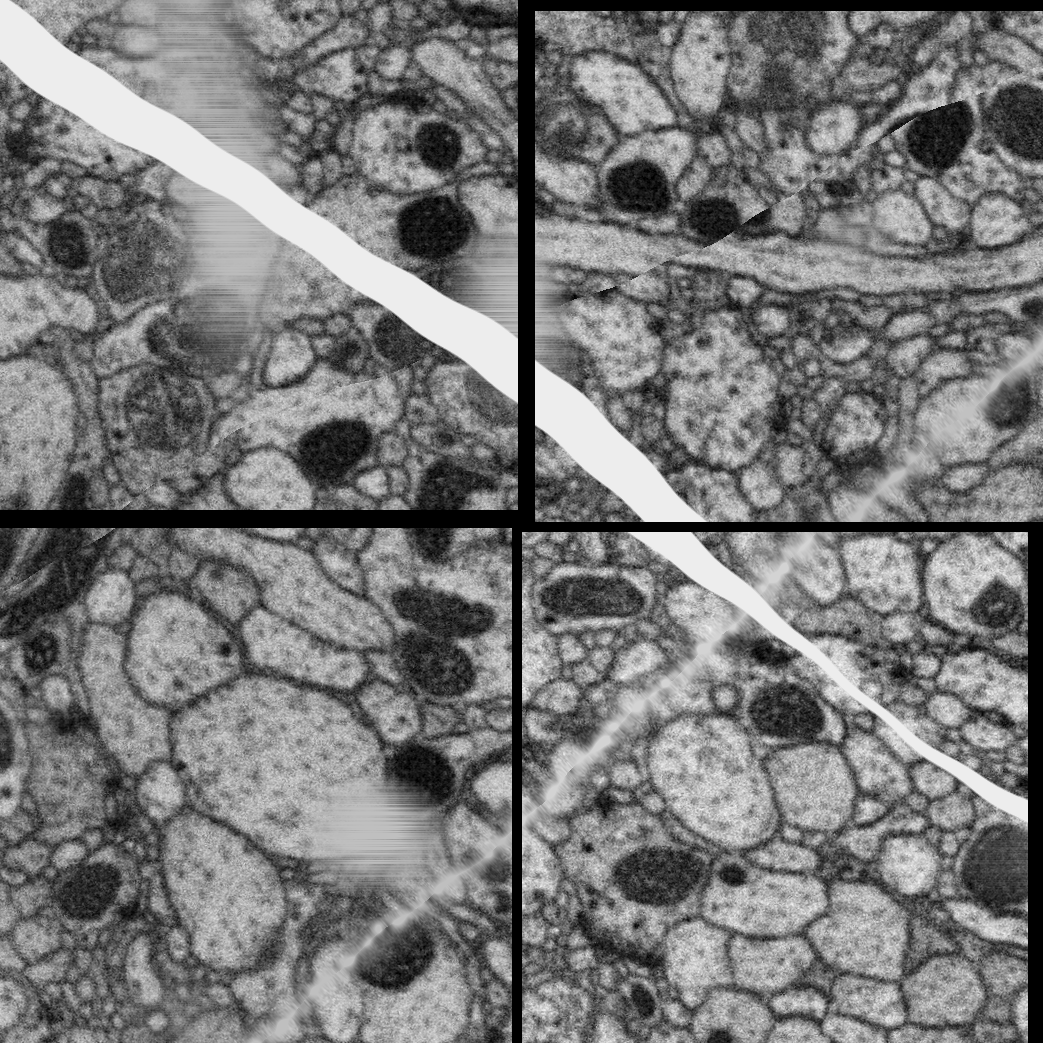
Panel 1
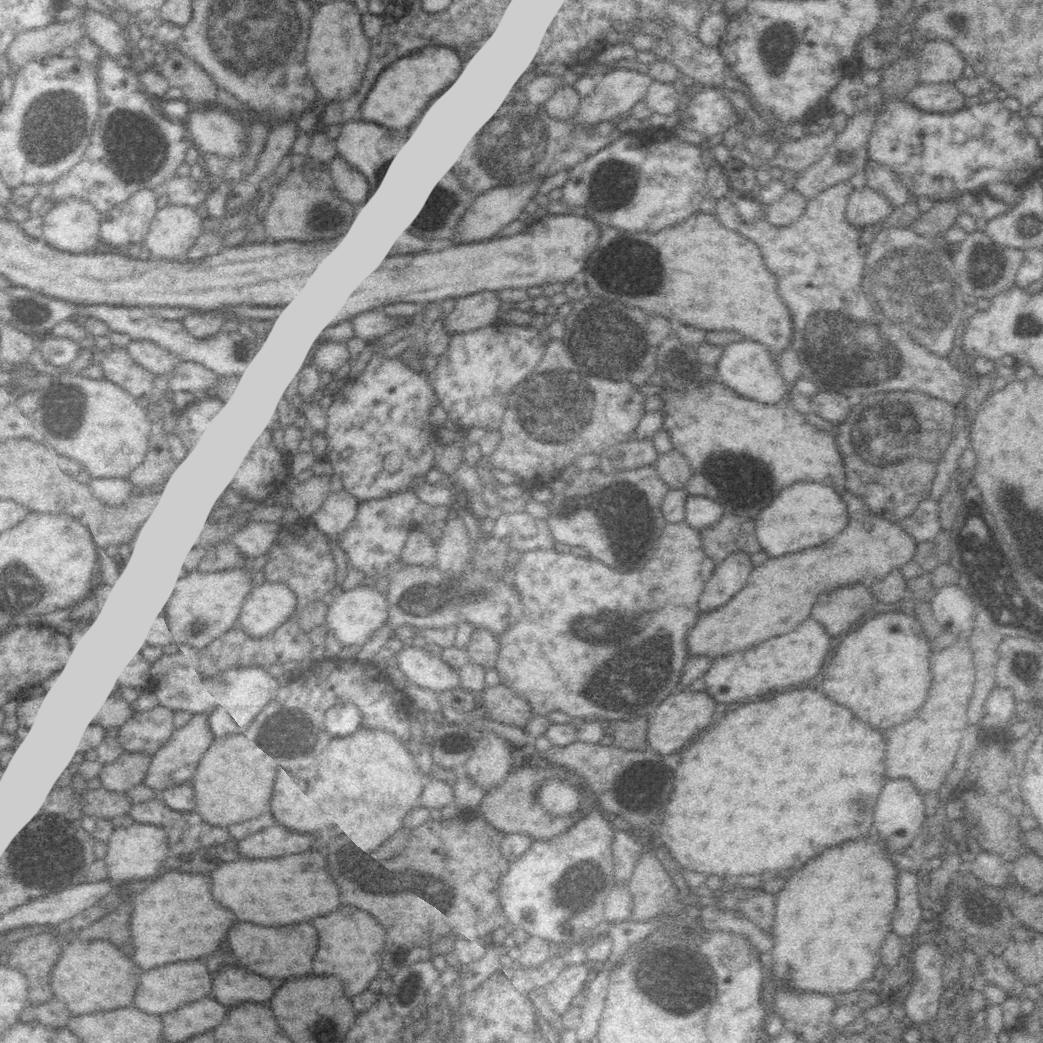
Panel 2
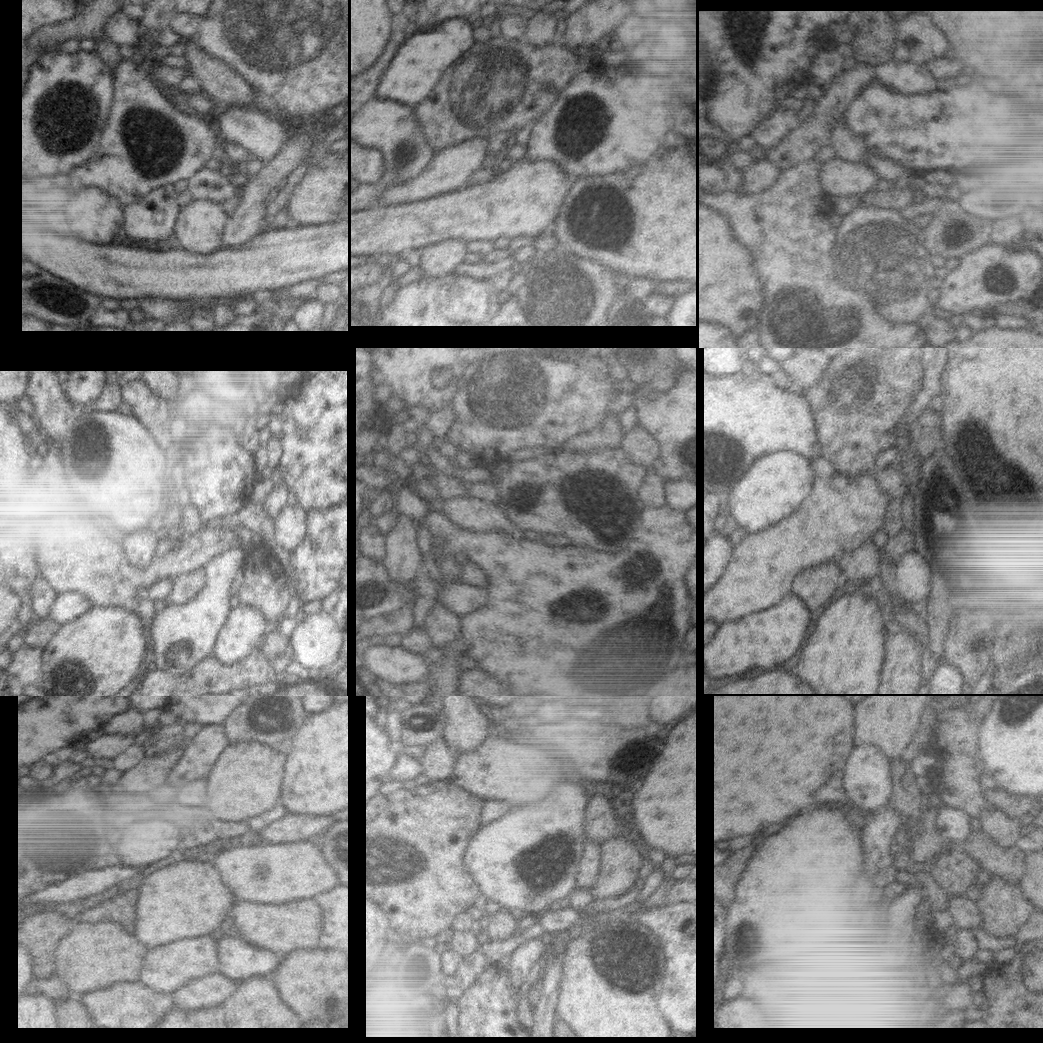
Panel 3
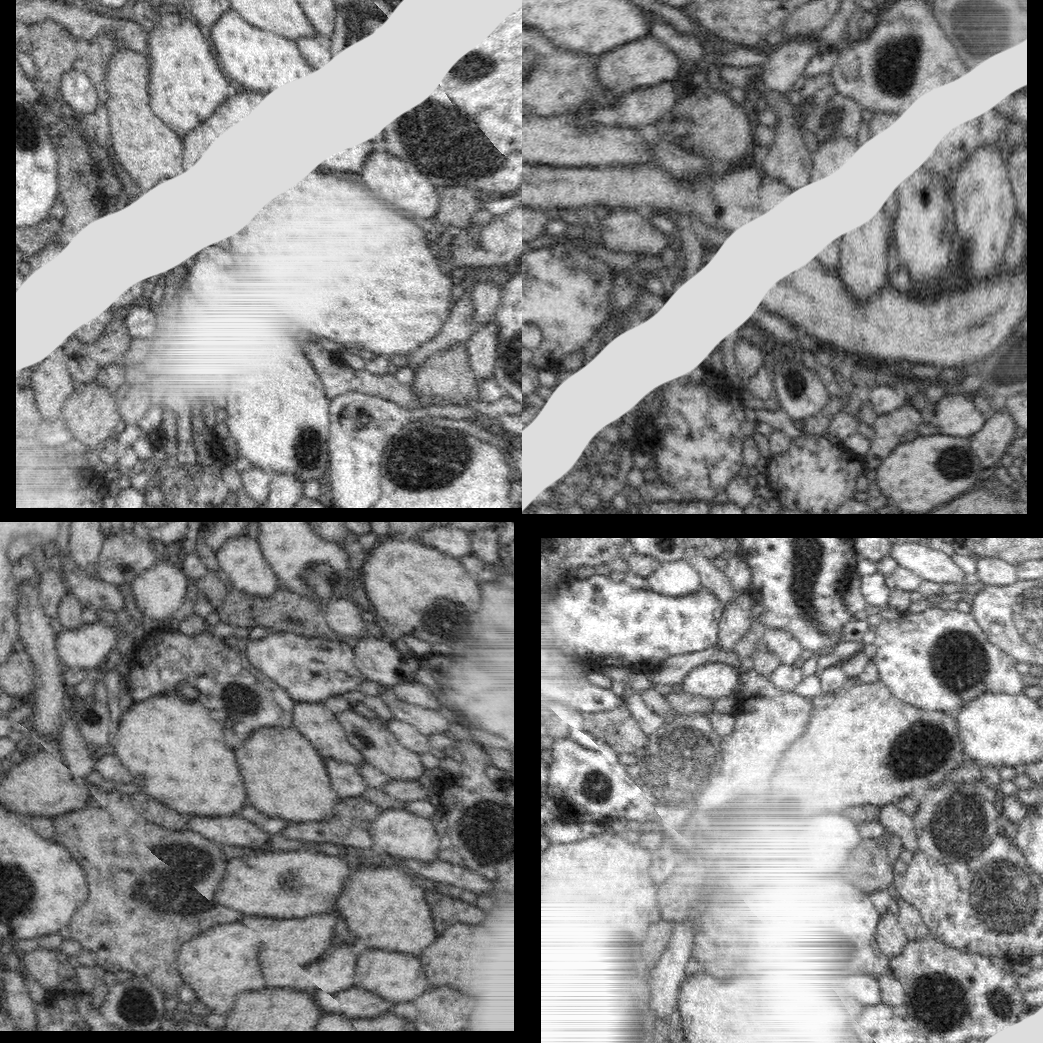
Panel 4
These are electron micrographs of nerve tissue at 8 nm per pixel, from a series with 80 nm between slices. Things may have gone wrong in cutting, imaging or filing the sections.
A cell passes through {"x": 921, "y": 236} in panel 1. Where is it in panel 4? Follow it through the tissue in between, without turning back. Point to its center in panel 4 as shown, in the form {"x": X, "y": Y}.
{"x": 867, "y": 246}

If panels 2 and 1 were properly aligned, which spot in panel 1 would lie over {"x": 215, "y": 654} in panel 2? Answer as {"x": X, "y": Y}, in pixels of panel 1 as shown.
{"x": 865, "y": 621}

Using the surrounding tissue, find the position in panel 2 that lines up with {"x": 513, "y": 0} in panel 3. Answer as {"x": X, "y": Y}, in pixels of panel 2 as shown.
{"x": 538, "y": 62}

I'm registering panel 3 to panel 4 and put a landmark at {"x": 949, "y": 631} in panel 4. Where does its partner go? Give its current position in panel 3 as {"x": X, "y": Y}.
{"x": 590, "y": 92}

